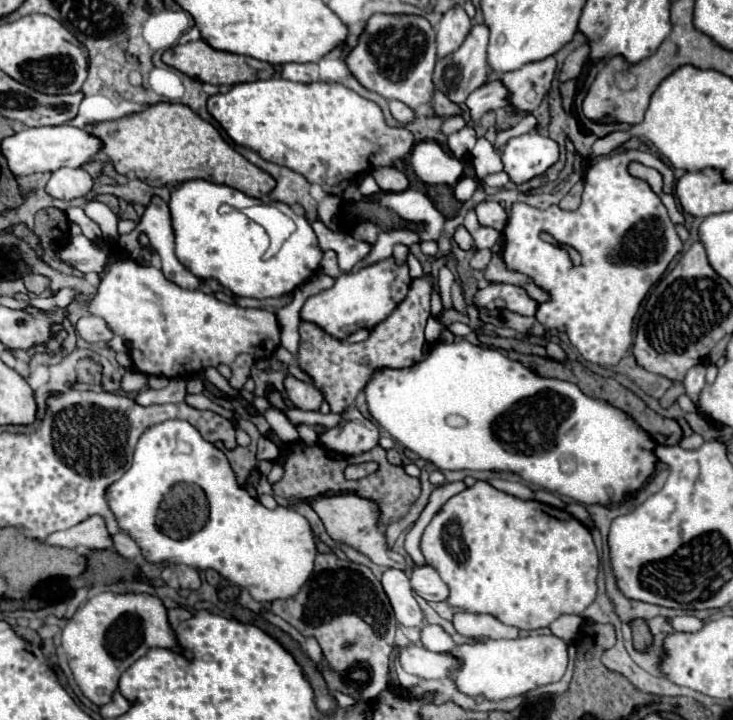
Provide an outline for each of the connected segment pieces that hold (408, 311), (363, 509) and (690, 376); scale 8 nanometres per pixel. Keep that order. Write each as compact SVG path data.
M432 276L412 280L408 296L394 308L394 312L370 330L370 336L358 344L342 344L338 338L326 334L320 326L302 320L300 322L300 350L298 364L312 376L314 386L320 388L330 404L332 412L344 412L346 406L354 406L356 396L366 388L372 376L382 368L410 368L422 360L424 328L430 318L430 292Z
M356 494L314 496L314 498L308 498L306 502L320 516L320 520L324 522L324 528L332 540L348 544L350 548L366 554L374 564L380 564L386 568L396 568L396 570L406 570L406 558L402 554L392 552L386 546L384 530L378 526L378 508L374 506L374 502L358 498Z
M700 364L700 366L694 366L688 374L686 374L686 394L696 402L698 400L698 394L704 386L704 376L706 376L706 366Z

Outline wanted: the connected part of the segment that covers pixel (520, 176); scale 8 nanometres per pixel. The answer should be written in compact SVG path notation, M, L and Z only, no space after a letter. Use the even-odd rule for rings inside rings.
M526 132L518 138L510 138L504 152L504 172L512 182L522 184L530 178L544 174L548 170L548 162L558 160L558 146L554 140L544 138L538 132Z

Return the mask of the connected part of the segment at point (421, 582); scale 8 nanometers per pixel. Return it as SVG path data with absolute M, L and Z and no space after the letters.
M414 566L410 578L412 590L422 596L426 602L446 602L448 600L448 586L442 582L438 572L432 566Z

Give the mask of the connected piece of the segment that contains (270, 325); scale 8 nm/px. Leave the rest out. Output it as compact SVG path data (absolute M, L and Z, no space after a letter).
M116 250L116 262L112 264L110 272L100 280L98 294L90 300L88 312L100 316L108 322L114 334L126 338L134 368L144 374L158 374L158 376L190 376L200 372L208 366L226 364L232 370L230 386L242 390L246 380L250 378L250 368L256 360L268 358L274 348L280 346L280 324L274 312L266 308L240 308L236 304L220 302L216 296L208 296L200 290L184 290L174 282L166 280L162 270L156 266L144 268L136 260L122 256Z

